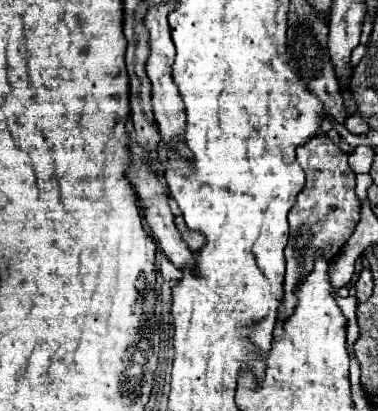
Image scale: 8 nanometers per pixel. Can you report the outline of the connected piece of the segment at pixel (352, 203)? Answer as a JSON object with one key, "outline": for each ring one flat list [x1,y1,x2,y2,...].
{"outline":[[314,136,308,144,296,148,296,160,306,172,306,186,298,194,296,204,290,210,290,240,286,246,286,280,284,280,284,316,290,316,296,306,296,284,312,270,316,250,322,250,332,260,346,240,352,236,358,216,360,202,354,192,354,172,348,166,348,154,340,150,328,136]]}

